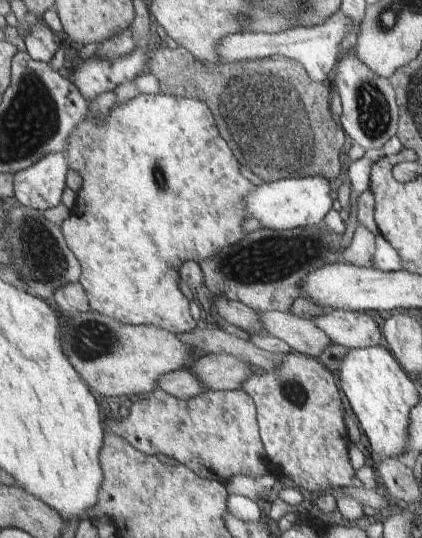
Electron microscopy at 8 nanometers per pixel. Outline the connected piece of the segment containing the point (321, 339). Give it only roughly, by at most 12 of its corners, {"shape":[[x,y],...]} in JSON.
{"shape":[[257,313],[263,332],[317,358],[334,344],[315,319]]}

